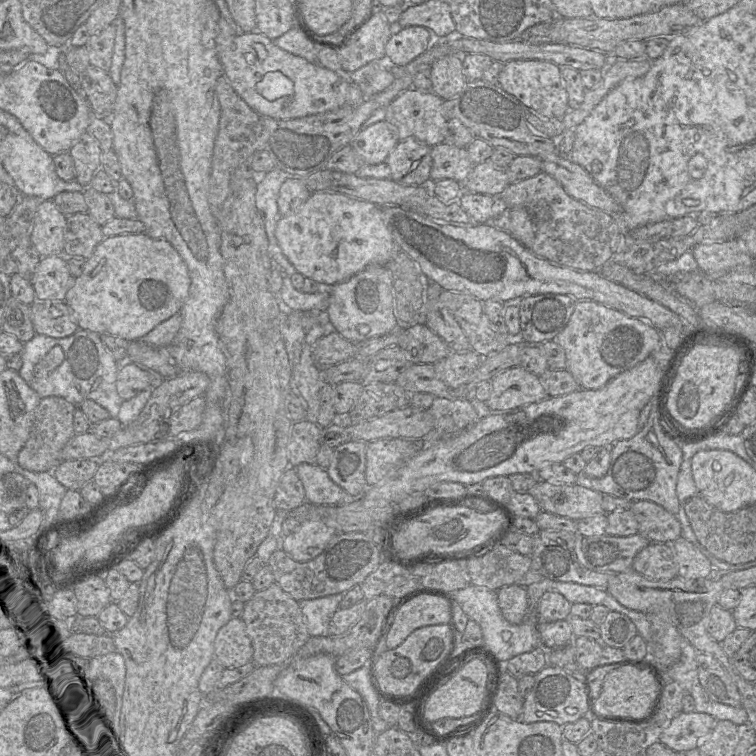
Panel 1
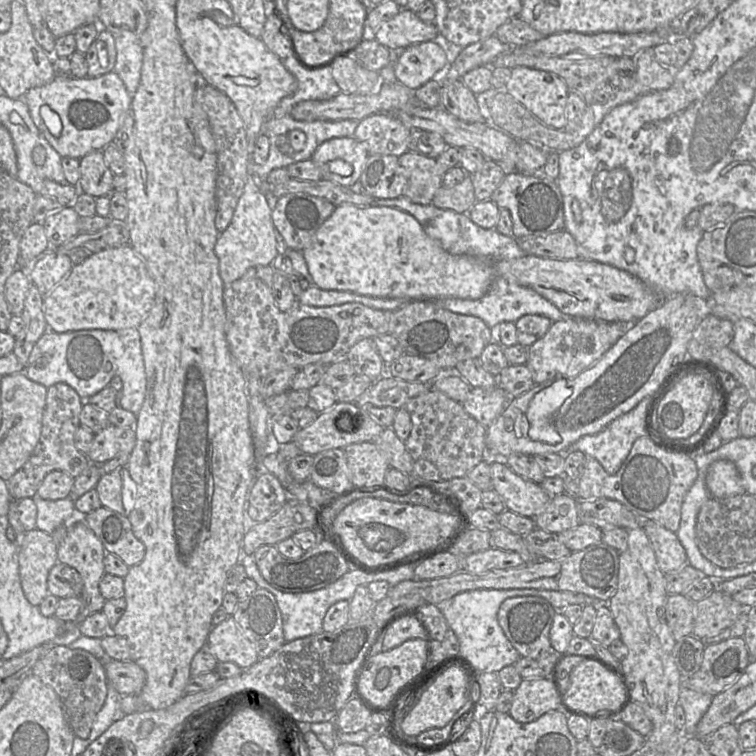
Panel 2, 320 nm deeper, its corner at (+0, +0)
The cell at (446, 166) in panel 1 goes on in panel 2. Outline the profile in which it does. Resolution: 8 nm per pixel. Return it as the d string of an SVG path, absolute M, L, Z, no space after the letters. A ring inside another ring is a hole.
M412 151L400 155L398 161L406 178L403 196L417 204L431 204L435 193L443 186L443 167L436 159Z

